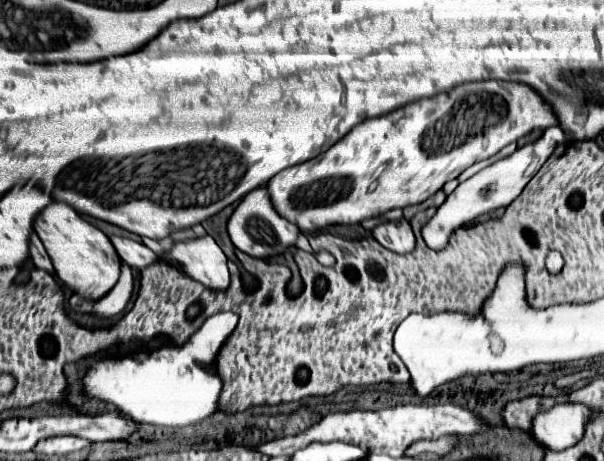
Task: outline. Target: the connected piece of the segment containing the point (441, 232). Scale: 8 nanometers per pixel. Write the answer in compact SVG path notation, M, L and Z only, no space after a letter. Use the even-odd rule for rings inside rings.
M552 126L536 142L518 148L512 156L502 158L502 160L486 166L484 170L480 170L472 178L460 182L456 186L456 190L450 192L446 196L446 200L436 208L436 214L428 220L428 224L422 228L422 237L426 240L426 244L433 250L441 250L448 243L452 230L474 220L474 216L486 214L486 212L496 210L496 208L506 208L512 200L516 200L520 196L524 186L530 182L530 178L538 172L538 168L550 158L554 148L562 142L566 142L564 132L558 126Z

